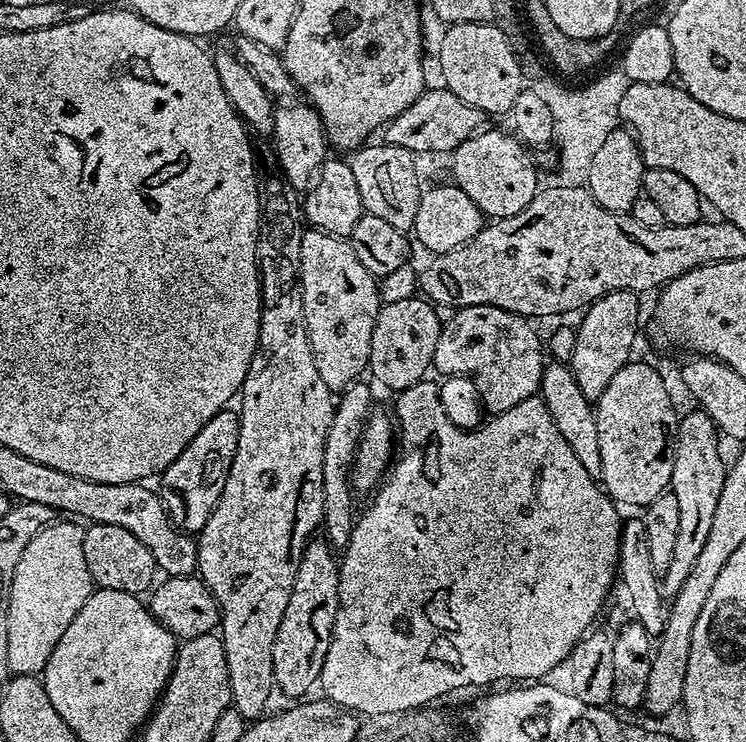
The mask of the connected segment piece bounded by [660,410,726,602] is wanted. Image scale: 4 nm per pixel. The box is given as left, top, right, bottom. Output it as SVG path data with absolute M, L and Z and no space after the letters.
M703 410L688 412L679 417L672 446L672 482L670 491L678 498L678 539L674 545L674 558L660 576L660 593L665 602L671 602L682 590L698 553L710 534L714 522L714 509L718 507L718 494L722 494L726 475L726 460L720 457L722 437L714 422Z

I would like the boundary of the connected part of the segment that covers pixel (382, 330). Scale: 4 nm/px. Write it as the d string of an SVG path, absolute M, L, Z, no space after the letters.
M419 295L405 301L390 302L380 309L374 322L374 334L370 334L370 358L367 371L384 388L393 388L393 393L405 392L419 380L425 379L433 367L434 350L442 325L438 322L434 307Z

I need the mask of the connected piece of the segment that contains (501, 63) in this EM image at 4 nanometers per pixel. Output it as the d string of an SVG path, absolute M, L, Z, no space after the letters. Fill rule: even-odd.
M495 23L453 24L440 40L440 72L444 75L443 87L449 88L462 102L478 106L486 114L492 112L511 113L514 98L525 87L526 79L520 72L518 58L511 49L504 28Z

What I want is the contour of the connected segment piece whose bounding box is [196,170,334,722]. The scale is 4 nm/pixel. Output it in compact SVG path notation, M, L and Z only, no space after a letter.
M279 171L263 173L260 185L260 237L256 239L256 262L260 274L260 329L258 330L258 346L254 350L254 358L250 358L250 370L246 370L246 378L238 393L238 450L234 450L234 462L228 471L226 482L222 486L222 494L206 522L206 526L198 533L196 540L196 572L205 586L214 594L216 605L220 607L220 626L218 635L224 641L226 650L226 670L230 674L231 707L246 722L255 722L269 711L268 699L274 693L274 638L278 634L278 622L282 622L282 614L286 614L286 602L290 602L290 590L294 586L294 574L298 574L298 562L302 558L308 541L313 539L312 532L321 527L324 519L322 510L322 454L326 446L326 434L332 421L334 411L334 393L322 382L318 374L318 366L314 366L314 354L310 350L308 331L304 325L304 299L300 289L300 235L302 232L302 200L297 189L289 184L287 178Z

